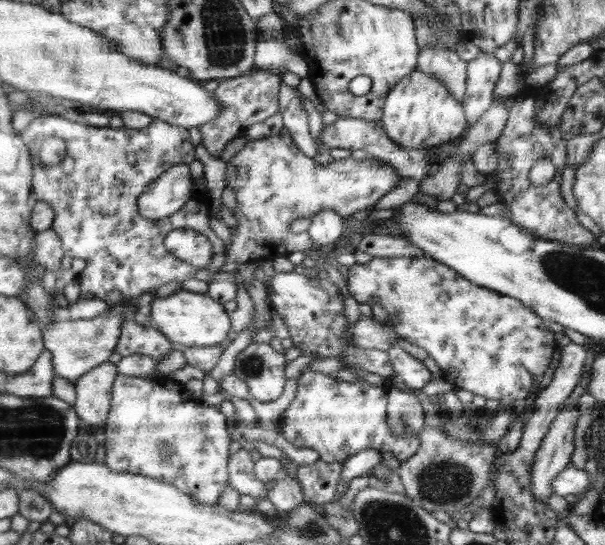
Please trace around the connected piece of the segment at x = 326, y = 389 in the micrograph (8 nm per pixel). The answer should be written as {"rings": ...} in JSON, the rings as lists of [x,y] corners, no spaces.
{"rings":[[[305,370],[297,379],[296,397],[281,415],[279,427],[287,442],[295,447],[310,448],[319,452],[319,460],[326,463],[343,464],[349,457],[365,449],[374,449],[379,453],[392,452],[399,461],[412,457],[419,448],[417,437],[403,439],[396,437],[387,425],[387,397],[393,387],[401,387],[397,374],[383,377],[365,373],[365,377],[350,377],[345,375],[329,375],[313,370]]]}

